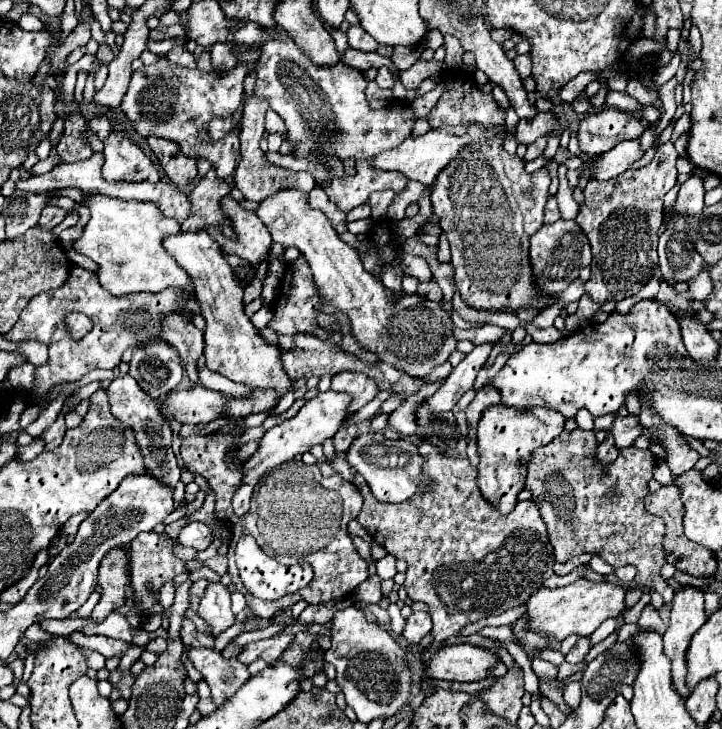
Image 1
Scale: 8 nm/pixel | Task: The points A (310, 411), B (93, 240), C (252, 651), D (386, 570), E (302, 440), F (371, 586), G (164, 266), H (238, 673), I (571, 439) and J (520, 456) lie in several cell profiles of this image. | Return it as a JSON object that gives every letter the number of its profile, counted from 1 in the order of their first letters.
{"A":1,"B":2,"C":3,"D":4,"E":1,"F":5,"G":2,"H":6,"I":7,"J":8}

